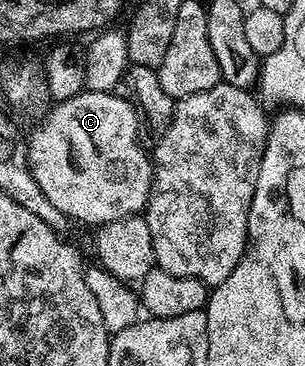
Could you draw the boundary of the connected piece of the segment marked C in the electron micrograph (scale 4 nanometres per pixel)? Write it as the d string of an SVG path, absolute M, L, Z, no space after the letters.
M85 91L65 101L55 102L51 107L53 109L45 115L44 122L40 125L40 130L29 141L26 141L28 166L34 175L34 180L38 182L38 187L42 187L42 195L46 195L46 199L50 199L50 203L54 203L54 207L58 207L58 211L62 211L62 215L66 215L69 222L76 223L76 221L81 221L82 224L94 225L93 227L101 227L118 220L125 220L128 217L137 216L141 211L147 209L148 196L152 190L152 158L149 150L147 148L144 150L140 146L142 126L138 120L135 104L127 96L121 95L116 91L111 93Z

